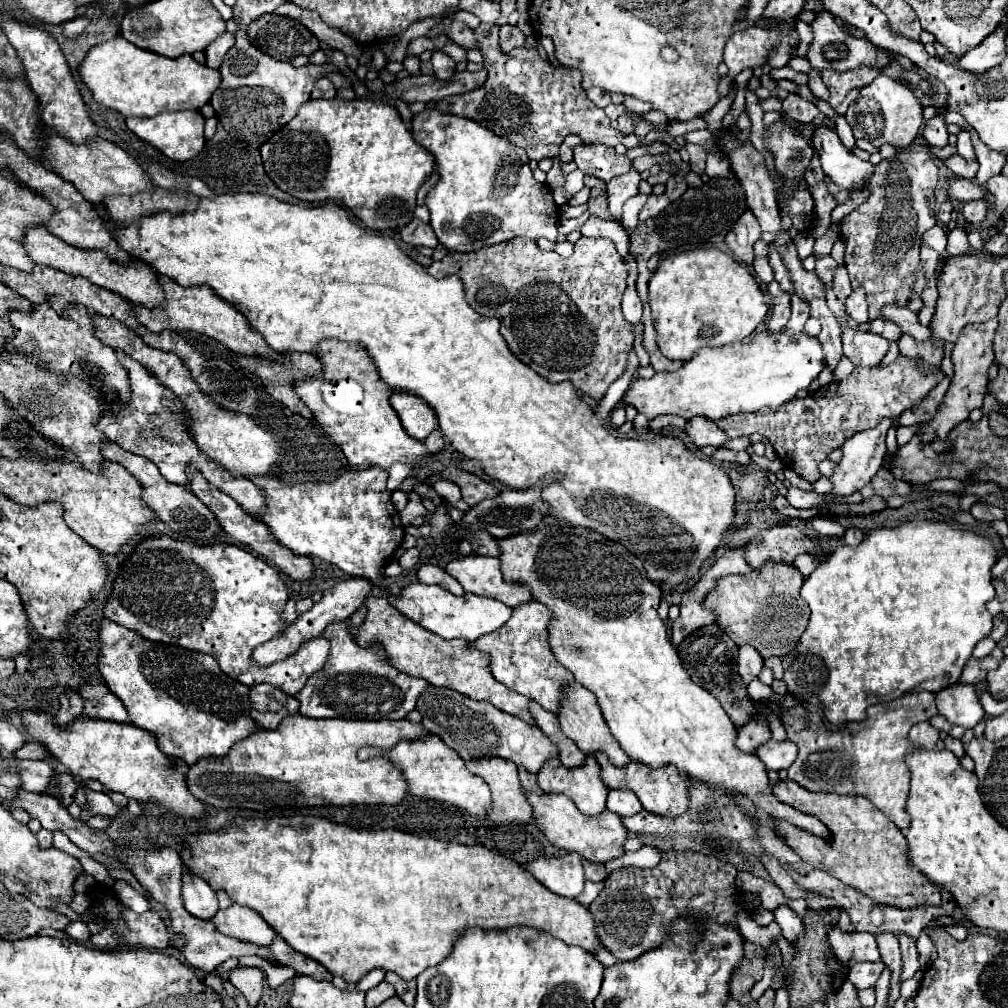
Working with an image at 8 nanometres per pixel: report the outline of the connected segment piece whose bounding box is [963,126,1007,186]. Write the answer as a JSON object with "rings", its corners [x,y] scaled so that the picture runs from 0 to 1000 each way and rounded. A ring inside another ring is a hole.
{"rings":[[[959,125],[959,127],[955,127],[955,129],[959,129],[959,131],[963,133],[965,147],[967,147],[969,161],[971,161],[971,171],[969,171],[967,179],[969,179],[973,185],[977,185],[981,177],[985,177],[987,173],[991,173],[991,171],[995,169],[995,165],[997,165],[997,161],[999,161],[999,155],[993,153],[993,151],[987,151],[987,149],[983,149],[983,147],[979,147],[979,145],[975,145],[973,137],[967,133],[967,129],[963,129],[963,125]]]}

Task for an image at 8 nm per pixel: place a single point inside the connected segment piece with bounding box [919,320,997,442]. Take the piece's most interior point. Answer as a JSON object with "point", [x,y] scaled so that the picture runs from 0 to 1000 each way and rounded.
{"point":[964,351]}

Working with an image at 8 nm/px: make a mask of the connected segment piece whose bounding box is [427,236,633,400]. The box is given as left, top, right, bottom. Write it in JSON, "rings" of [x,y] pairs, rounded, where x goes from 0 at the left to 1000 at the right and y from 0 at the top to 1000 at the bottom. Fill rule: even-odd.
{"rings":[[[511,236],[511,238],[505,238],[505,240],[499,240],[499,242],[491,242],[491,244],[485,244],[485,246],[479,246],[479,248],[473,248],[473,250],[465,250],[465,252],[457,252],[457,250],[445,250],[439,258],[432,258],[424,270],[432,276],[439,276],[443,272],[451,272],[457,276],[459,280],[459,286],[461,286],[461,292],[463,292],[463,300],[467,306],[471,306],[475,312],[479,313],[491,313],[497,317],[497,333],[501,335],[505,347],[519,359],[523,361],[525,365],[529,365],[535,373],[543,375],[545,379],[559,379],[559,377],[566,377],[578,391],[590,395],[590,397],[596,397],[604,385],[606,379],[610,379],[618,367],[620,367],[620,359],[622,359],[622,351],[624,347],[628,345],[628,331],[624,327],[624,319],[618,315],[616,312],[616,294],[622,286],[620,278],[622,278],[622,264],[618,260],[618,256],[614,254],[610,242],[604,238],[604,236],[574,236],[570,240],[570,250],[566,256],[560,257],[555,254],[551,249],[537,248],[531,240],[523,238],[523,236]],[[491,276],[493,276],[493,296],[485,296],[489,286],[491,286]]]}

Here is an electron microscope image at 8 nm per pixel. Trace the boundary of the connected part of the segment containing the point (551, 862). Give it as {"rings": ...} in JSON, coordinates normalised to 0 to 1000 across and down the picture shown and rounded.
{"rings":[[[561,847],[557,851],[535,851],[523,857],[523,863],[549,887],[572,891],[578,885],[580,867],[574,847]]]}

